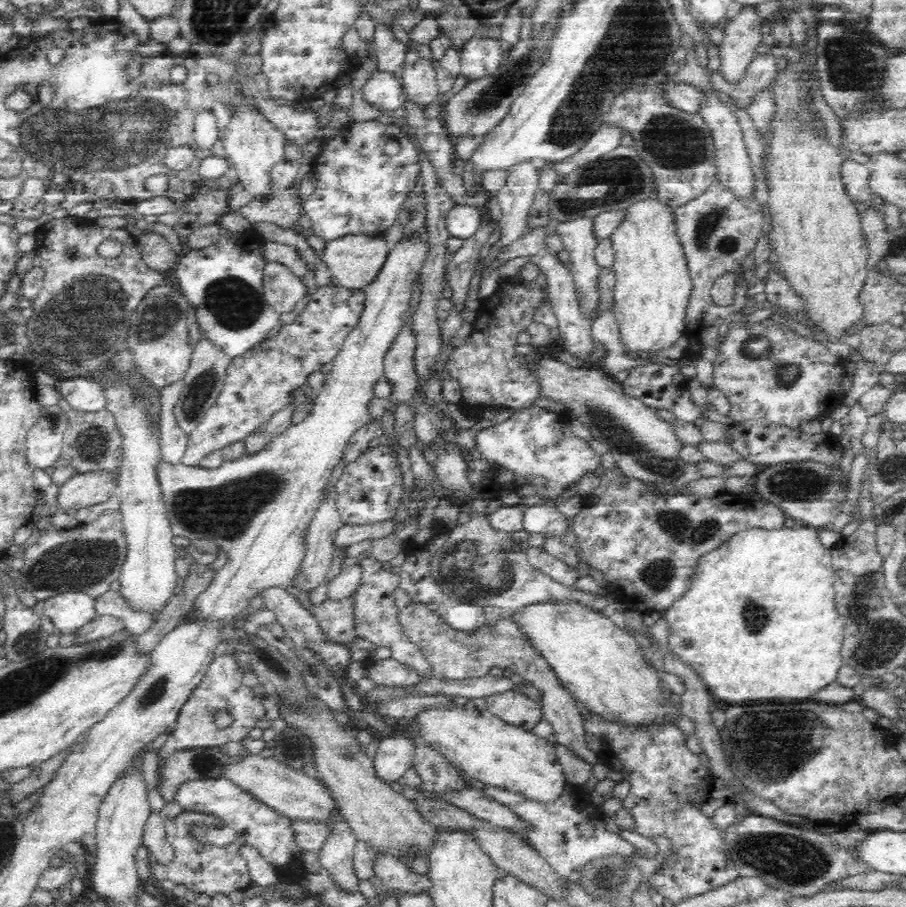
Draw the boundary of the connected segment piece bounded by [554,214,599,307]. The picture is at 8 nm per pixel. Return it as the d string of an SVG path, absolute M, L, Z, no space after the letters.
M580 215L571 217L564 224L556 226L555 235L563 242L563 248L571 256L570 269L575 274L574 282L580 285L588 298L582 300L581 306L594 306L593 298L597 295L593 282L597 274L597 264L593 259L598 241L592 234L593 215Z

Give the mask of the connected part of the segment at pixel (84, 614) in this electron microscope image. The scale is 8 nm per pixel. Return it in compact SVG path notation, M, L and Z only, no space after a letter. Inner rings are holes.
M63 590L43 601L43 614L64 630L80 626L95 613L93 596L78 590Z

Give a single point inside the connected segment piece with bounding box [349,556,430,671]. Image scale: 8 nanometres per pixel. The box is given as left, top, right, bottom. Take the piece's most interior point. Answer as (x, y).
(375, 616)

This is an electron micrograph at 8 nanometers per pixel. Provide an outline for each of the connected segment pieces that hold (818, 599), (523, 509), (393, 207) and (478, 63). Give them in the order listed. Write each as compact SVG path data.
M780 526L780 528L740 528L728 540L703 555L697 563L693 585L666 610L670 633L668 634L669 647L677 658L691 668L698 677L704 680L706 688L720 699L731 703L744 703L744 700L756 698L804 698L810 696L824 685L830 683L836 671L842 666L839 649L842 645L846 627L846 618L836 610L834 570L832 567L832 547L824 546L820 540L820 530L815 527Z
M524 504L514 505L520 511L522 529L528 533L551 533L553 536L562 535L566 530L566 517L557 504Z
M376 120L351 123L339 131L331 146L323 149L316 163L316 188L300 204L312 222L310 232L330 240L348 233L382 236L393 222L398 221L400 208L410 194L415 192L419 167L416 150L407 136L396 128Z
M475 36L464 44L460 55L461 73L467 80L479 80L492 76L505 62L506 53L499 42Z

